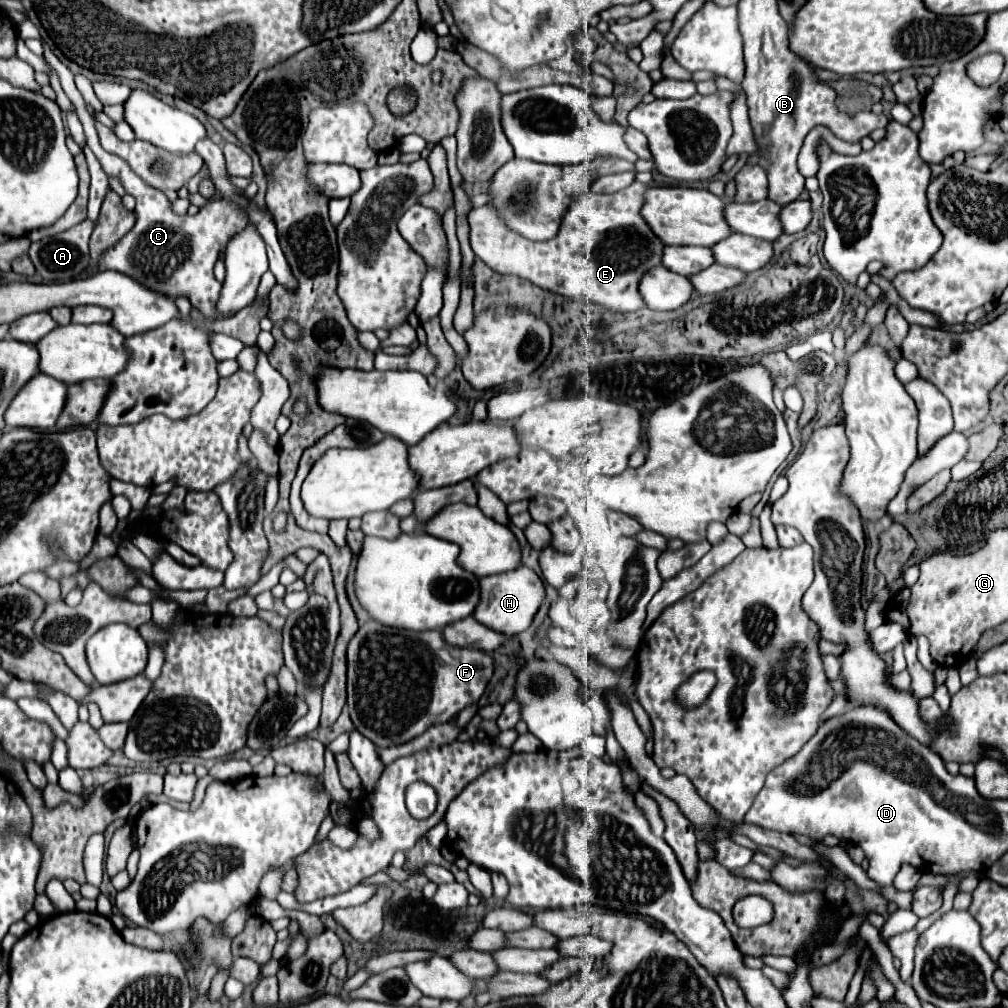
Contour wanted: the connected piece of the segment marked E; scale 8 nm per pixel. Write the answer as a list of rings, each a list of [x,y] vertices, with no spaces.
[[[633,182],[615,194],[587,192],[573,202],[555,238],[531,242],[507,230],[491,206],[481,206],[469,214],[469,240],[477,258],[499,274],[511,274],[535,286],[577,300],[591,300],[615,312],[643,308],[639,298],[639,278],[661,264],[663,244],[639,218],[645,184]]]

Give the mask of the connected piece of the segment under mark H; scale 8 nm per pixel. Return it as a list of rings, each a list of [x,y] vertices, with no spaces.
[[[525,566],[495,576],[483,576],[479,578],[479,588],[481,588],[481,600],[473,612],[473,618],[479,620],[483,626],[501,632],[505,636],[515,636],[527,630],[545,598],[545,588],[541,578],[531,568]]]

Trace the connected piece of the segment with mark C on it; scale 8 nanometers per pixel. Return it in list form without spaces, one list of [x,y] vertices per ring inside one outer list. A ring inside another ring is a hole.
[[[25,20],[19,26],[19,36],[21,38],[37,38],[37,40],[41,40],[45,60],[59,74],[59,82],[61,82],[63,92],[69,96],[69,100],[77,108],[77,116],[79,116],[79,120],[81,120],[81,124],[85,128],[85,136],[87,136],[89,148],[99,158],[105,174],[109,178],[117,178],[123,184],[125,192],[135,198],[135,210],[133,210],[135,212],[135,226],[115,246],[111,246],[107,250],[107,254],[101,254],[97,268],[91,268],[89,272],[81,274],[79,278],[89,278],[89,276],[93,276],[97,272],[115,270],[115,272],[127,274],[129,278],[137,280],[141,286],[145,286],[145,288],[149,288],[149,290],[153,290],[157,294],[165,294],[167,298],[175,300],[179,296],[187,296],[189,302],[205,318],[215,318],[217,316],[215,308],[217,308],[221,284],[213,276],[213,266],[215,266],[215,262],[219,258],[219,252],[227,246],[227,242],[235,236],[235,232],[239,232],[245,226],[247,210],[243,210],[235,202],[225,202],[223,198],[219,198],[219,200],[207,202],[195,216],[175,214],[171,210],[171,202],[167,200],[167,196],[161,190],[155,190],[155,188],[147,186],[141,178],[135,178],[135,174],[131,174],[131,168],[127,166],[127,162],[123,162],[119,156],[109,154],[109,152],[105,152],[101,148],[93,116],[89,114],[83,96],[75,88],[71,70],[55,56],[55,52],[41,38],[41,34],[33,26],[33,22]],[[173,262],[181,262],[181,264],[173,270]]]

